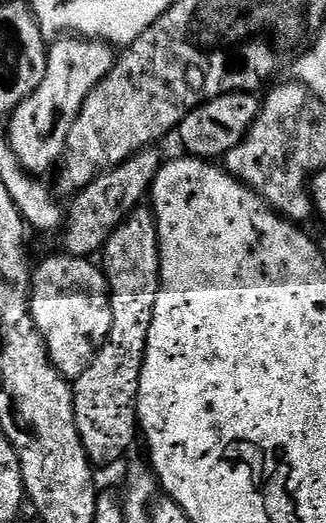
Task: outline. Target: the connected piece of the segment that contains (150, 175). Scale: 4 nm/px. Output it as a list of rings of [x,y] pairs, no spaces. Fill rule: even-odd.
[[[155,148],[135,151],[133,157],[94,178],[85,189],[70,199],[71,210],[69,206],[61,227],[63,246],[67,249],[64,251],[70,257],[90,259],[98,255],[109,236],[113,236],[115,229],[142,203],[139,201],[148,197],[161,165],[161,157],[159,158],[157,151]]]

